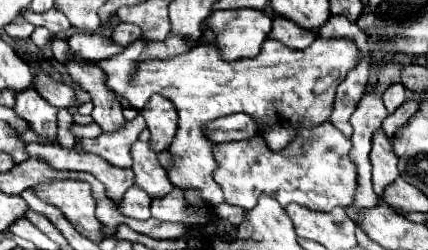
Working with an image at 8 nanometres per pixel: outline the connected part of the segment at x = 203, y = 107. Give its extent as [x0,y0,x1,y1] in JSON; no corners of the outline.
[97,36,361,208]

